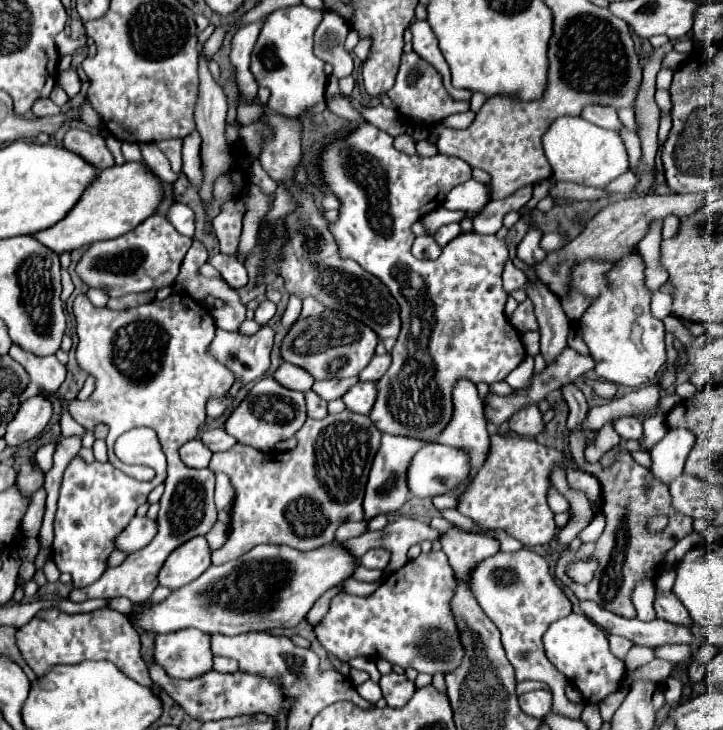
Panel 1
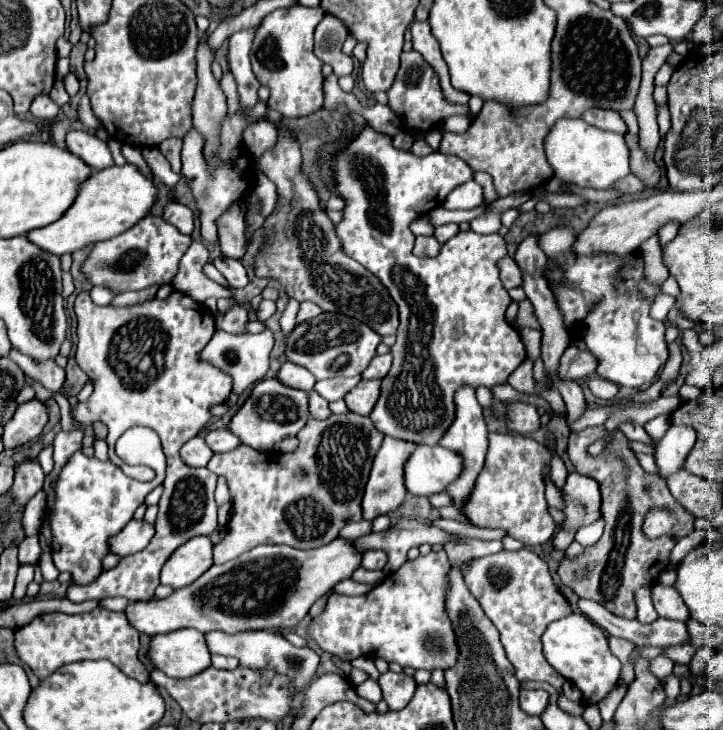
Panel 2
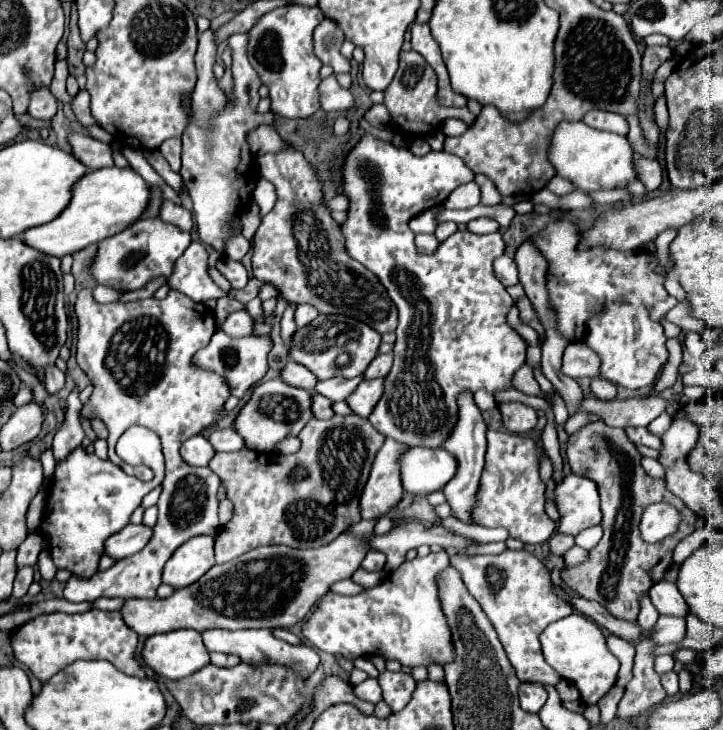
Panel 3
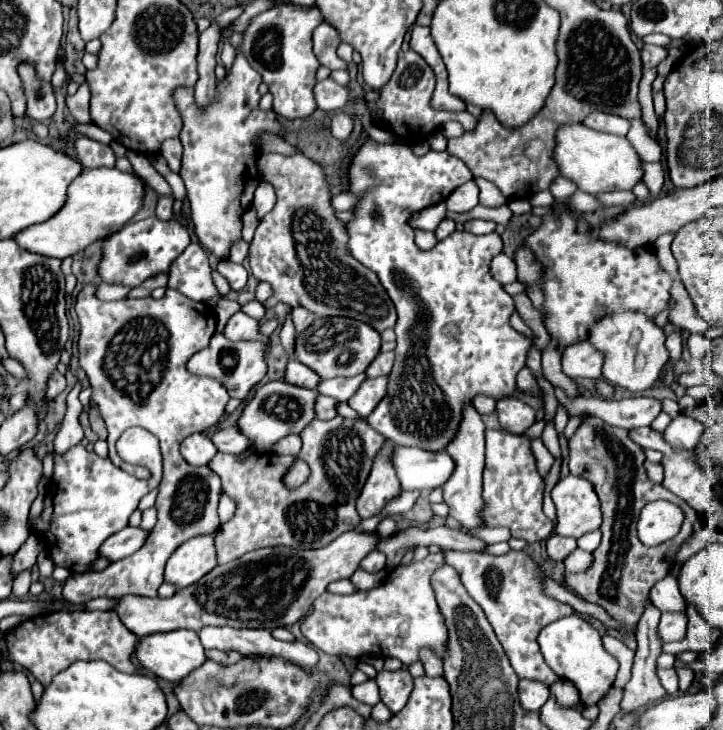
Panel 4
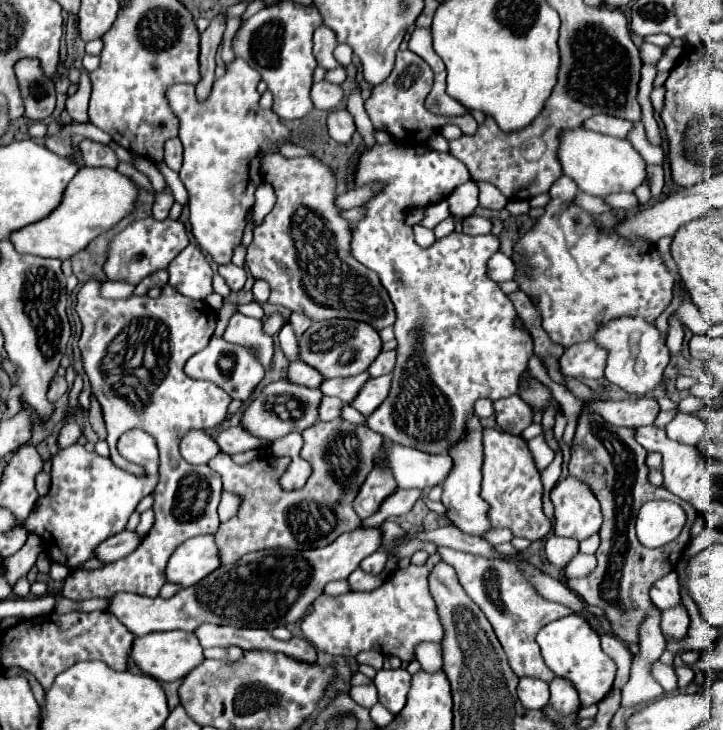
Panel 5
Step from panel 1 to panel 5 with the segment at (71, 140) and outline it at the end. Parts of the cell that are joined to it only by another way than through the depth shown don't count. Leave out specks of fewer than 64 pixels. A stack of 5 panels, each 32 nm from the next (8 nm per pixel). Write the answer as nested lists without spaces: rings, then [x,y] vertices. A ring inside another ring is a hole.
[[[88,138],[78,144],[78,152],[80,152],[80,160],[84,162],[84,166],[116,168],[116,164],[118,164],[118,158],[110,146],[88,140]]]

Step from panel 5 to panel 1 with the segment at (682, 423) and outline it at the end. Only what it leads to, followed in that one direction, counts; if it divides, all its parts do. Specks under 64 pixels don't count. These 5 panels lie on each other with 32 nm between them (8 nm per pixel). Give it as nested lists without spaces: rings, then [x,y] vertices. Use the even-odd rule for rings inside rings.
[[[684,430],[668,432],[650,450],[652,476],[668,486],[674,478],[678,478],[682,474],[690,448],[692,448],[692,434],[688,434]]]

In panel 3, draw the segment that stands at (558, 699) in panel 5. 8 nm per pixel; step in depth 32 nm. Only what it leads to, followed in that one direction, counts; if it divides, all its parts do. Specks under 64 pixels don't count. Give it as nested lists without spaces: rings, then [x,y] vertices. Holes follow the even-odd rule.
[[[562,680],[558,686],[556,686],[556,690],[558,690],[558,694],[560,694],[560,698],[562,700],[580,700],[580,692],[578,692],[578,688],[572,684],[572,682],[568,682],[568,680]]]

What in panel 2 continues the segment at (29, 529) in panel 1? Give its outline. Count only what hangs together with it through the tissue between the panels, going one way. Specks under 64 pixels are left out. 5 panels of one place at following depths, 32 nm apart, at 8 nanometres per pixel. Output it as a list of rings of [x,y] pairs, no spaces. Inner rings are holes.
[[[43,489],[28,502],[23,515],[23,527],[26,536],[39,534],[44,520],[46,503],[47,494]]]

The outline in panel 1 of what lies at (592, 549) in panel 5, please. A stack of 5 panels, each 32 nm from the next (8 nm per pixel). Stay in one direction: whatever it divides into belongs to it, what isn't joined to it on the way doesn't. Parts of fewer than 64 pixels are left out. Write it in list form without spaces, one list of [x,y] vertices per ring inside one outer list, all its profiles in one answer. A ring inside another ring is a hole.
[[[602,512],[594,518],[591,523],[580,532],[578,537],[583,543],[596,541],[605,527],[605,517]]]

